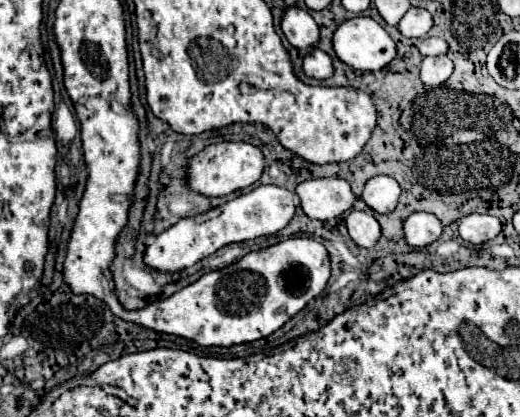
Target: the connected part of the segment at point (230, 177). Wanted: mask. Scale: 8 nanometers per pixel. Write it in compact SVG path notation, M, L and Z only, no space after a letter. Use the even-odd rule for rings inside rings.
M243 141L213 143L189 161L189 185L193 191L201 195L223 197L259 181L263 169L265 169L265 159L263 159L263 153L255 145L243 143Z

